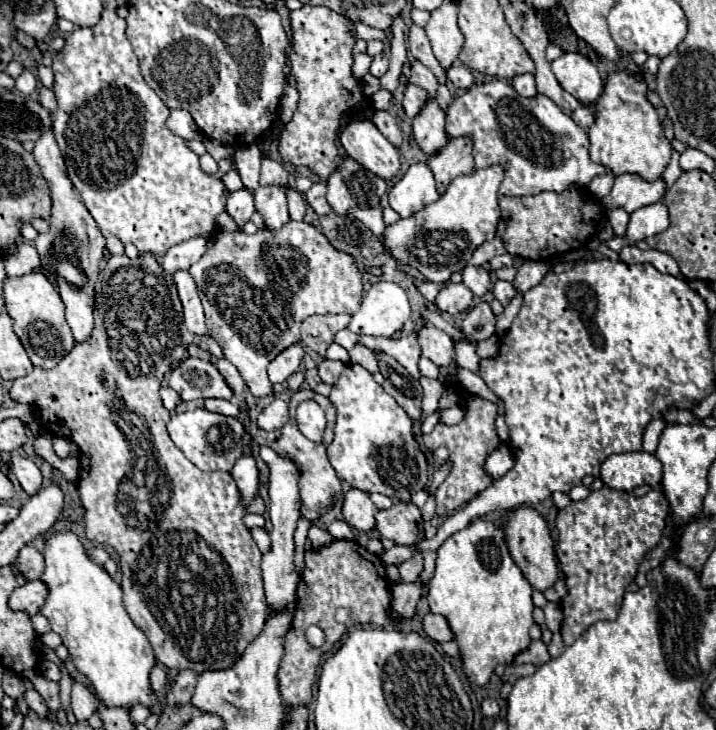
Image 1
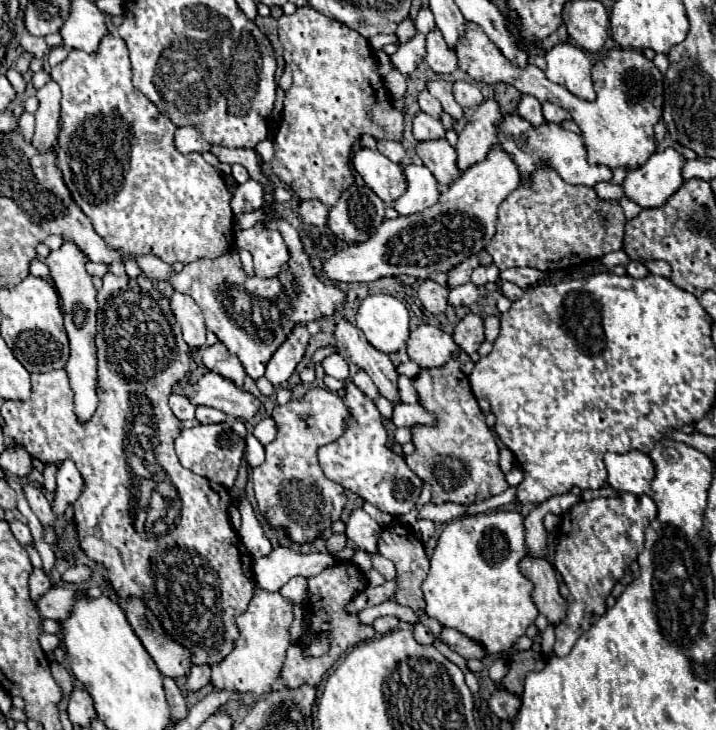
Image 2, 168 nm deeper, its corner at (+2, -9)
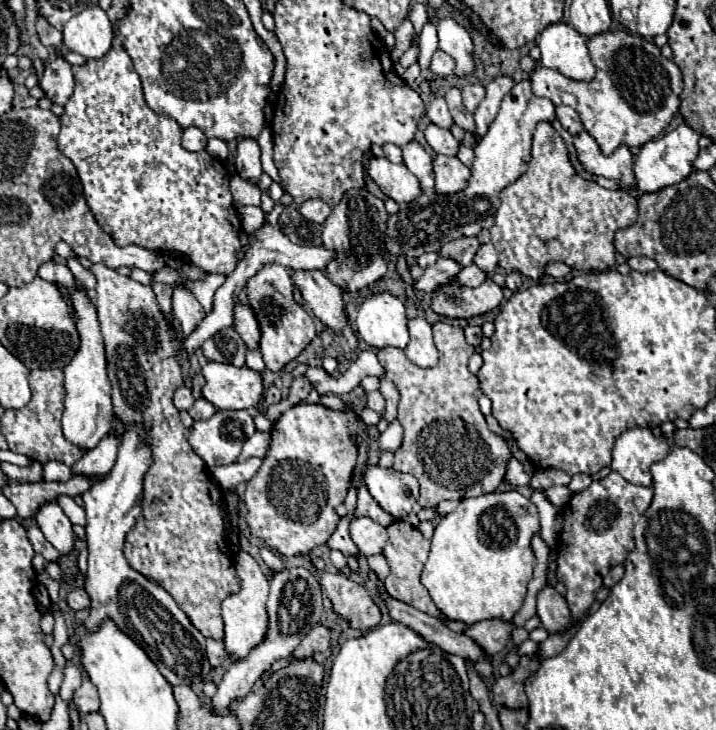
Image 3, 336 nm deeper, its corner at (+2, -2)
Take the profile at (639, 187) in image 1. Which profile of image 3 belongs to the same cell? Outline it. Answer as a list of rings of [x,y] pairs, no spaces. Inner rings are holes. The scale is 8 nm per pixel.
[[[679,124],[675,130],[663,134],[661,138],[655,138],[647,144],[643,144],[635,156],[635,178],[637,178],[637,188],[641,192],[655,192],[665,186],[677,184],[685,180],[691,172],[693,166],[691,162],[699,154],[699,132],[693,130],[689,124]]]

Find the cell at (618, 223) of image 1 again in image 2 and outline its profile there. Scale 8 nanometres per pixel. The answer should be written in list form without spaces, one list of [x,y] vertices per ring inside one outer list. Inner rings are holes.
[[[601,182],[593,187],[598,197],[603,200],[611,200],[620,202],[623,197],[623,189],[621,185],[615,185],[609,182]]]

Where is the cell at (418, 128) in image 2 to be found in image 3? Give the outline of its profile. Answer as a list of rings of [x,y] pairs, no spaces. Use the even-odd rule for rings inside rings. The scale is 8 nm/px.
[[[429,124],[425,128],[425,138],[431,144],[431,148],[437,154],[445,154],[445,156],[457,156],[459,150],[459,142],[453,138],[453,134],[445,128],[439,128],[435,124]]]

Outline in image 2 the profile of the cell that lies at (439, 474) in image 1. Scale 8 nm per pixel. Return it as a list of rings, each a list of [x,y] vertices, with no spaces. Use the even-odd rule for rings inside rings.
[[[421,507],[419,511],[419,517],[421,519],[429,519],[429,521],[435,521],[435,523],[447,523],[451,519],[457,519],[461,515],[461,509],[459,507]]]

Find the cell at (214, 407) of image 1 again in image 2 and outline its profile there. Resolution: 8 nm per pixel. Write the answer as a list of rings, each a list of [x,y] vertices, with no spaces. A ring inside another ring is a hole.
[[[197,407],[197,421],[199,423],[223,423],[227,415],[213,407]]]

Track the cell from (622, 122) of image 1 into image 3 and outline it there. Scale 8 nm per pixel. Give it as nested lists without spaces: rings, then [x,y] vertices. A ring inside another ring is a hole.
[[[607,30],[591,36],[587,48],[596,68],[593,80],[577,82],[541,66],[531,74],[533,94],[549,98],[555,106],[571,106],[579,114],[585,130],[597,140],[601,152],[607,156],[619,144],[637,148],[657,138],[677,114],[681,70],[673,60],[665,58],[651,40],[625,30]]]

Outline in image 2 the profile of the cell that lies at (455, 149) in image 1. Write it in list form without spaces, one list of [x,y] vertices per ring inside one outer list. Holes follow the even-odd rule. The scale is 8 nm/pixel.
[[[483,101],[473,111],[463,131],[459,133],[455,147],[457,169],[461,173],[479,163],[481,159],[485,159],[489,149],[497,143],[495,125],[499,123],[499,119],[501,119],[501,107],[495,101]]]

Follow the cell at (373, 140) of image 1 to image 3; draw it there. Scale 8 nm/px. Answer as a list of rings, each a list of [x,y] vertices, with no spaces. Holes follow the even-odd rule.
[[[369,158],[367,172],[379,184],[383,194],[397,204],[409,204],[423,192],[421,184],[417,184],[417,178],[405,168],[405,164],[393,164],[387,158]]]

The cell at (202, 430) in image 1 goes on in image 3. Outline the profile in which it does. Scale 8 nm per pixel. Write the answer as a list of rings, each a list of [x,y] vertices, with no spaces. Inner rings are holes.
[[[219,410],[209,420],[195,422],[189,432],[191,448],[205,460],[207,466],[227,466],[233,464],[243,448],[243,442],[255,434],[253,416],[247,410]]]

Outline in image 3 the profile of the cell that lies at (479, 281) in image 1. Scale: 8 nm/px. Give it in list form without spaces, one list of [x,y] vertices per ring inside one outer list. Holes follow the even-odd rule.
[[[489,242],[489,244],[481,244],[477,254],[475,254],[475,260],[473,260],[483,272],[487,272],[489,276],[497,270],[497,250],[495,246]]]

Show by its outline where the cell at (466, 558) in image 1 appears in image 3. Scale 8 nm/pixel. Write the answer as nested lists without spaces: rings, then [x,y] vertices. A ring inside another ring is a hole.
[[[517,490],[463,498],[435,528],[429,560],[421,572],[421,584],[449,620],[461,620],[465,624],[489,618],[511,620],[523,606],[527,584],[533,578],[535,554],[531,538],[537,530],[537,508]]]

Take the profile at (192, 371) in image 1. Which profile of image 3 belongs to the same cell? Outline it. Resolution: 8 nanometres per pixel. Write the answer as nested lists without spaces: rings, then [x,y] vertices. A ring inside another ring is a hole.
[[[207,362],[201,368],[201,374],[205,378],[203,396],[219,410],[253,410],[259,400],[263,398],[263,378],[261,372],[251,370],[247,366],[237,368],[233,364],[219,364],[219,362]]]

